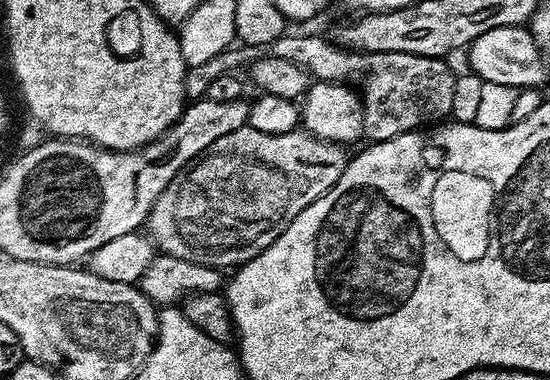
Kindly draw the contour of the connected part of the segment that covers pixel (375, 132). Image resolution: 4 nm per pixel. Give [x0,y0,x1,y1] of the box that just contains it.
[184,34,457,142]

